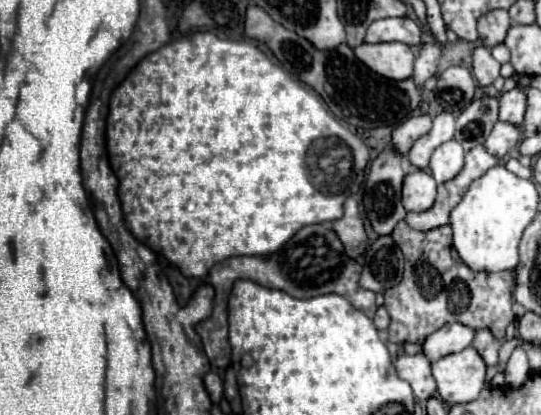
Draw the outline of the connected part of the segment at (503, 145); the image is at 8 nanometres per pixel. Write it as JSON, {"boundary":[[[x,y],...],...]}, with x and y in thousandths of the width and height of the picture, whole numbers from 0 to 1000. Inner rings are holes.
{"boundary":[[[917,294],[906,328],[895,342],[895,357],[921,386],[928,386],[943,357],[961,337],[961,308],[939,299],[939,294]]]}

